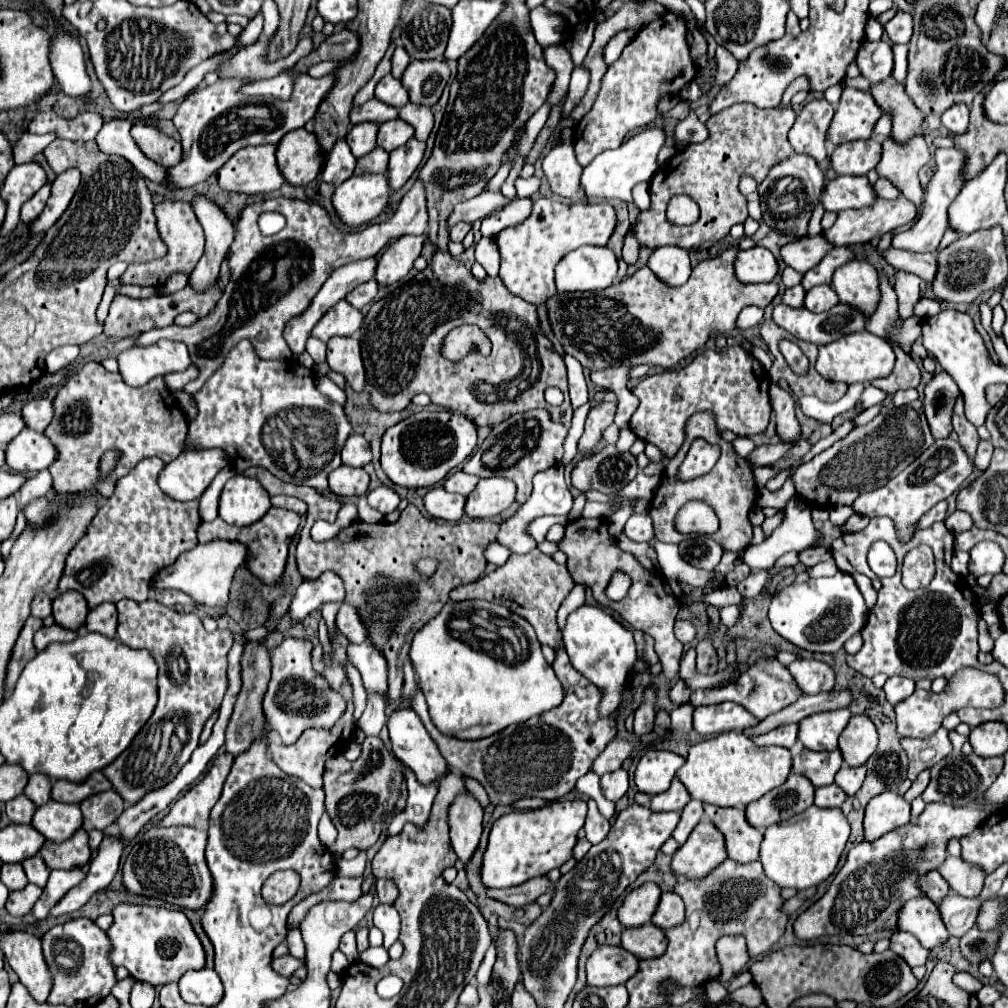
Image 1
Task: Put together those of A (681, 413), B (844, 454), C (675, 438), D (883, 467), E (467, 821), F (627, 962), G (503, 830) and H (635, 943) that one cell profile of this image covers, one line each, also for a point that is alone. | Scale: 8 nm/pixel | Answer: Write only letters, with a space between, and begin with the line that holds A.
A C
B D
E
F
G
H

